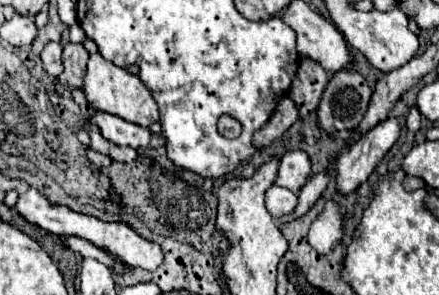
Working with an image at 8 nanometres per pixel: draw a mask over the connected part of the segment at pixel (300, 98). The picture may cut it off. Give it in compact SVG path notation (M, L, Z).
M302 57L298 67L300 69L290 85L288 97L294 101L298 109L298 121L302 121L308 113L312 113L318 107L324 85L328 83L328 75L316 61L308 57Z

